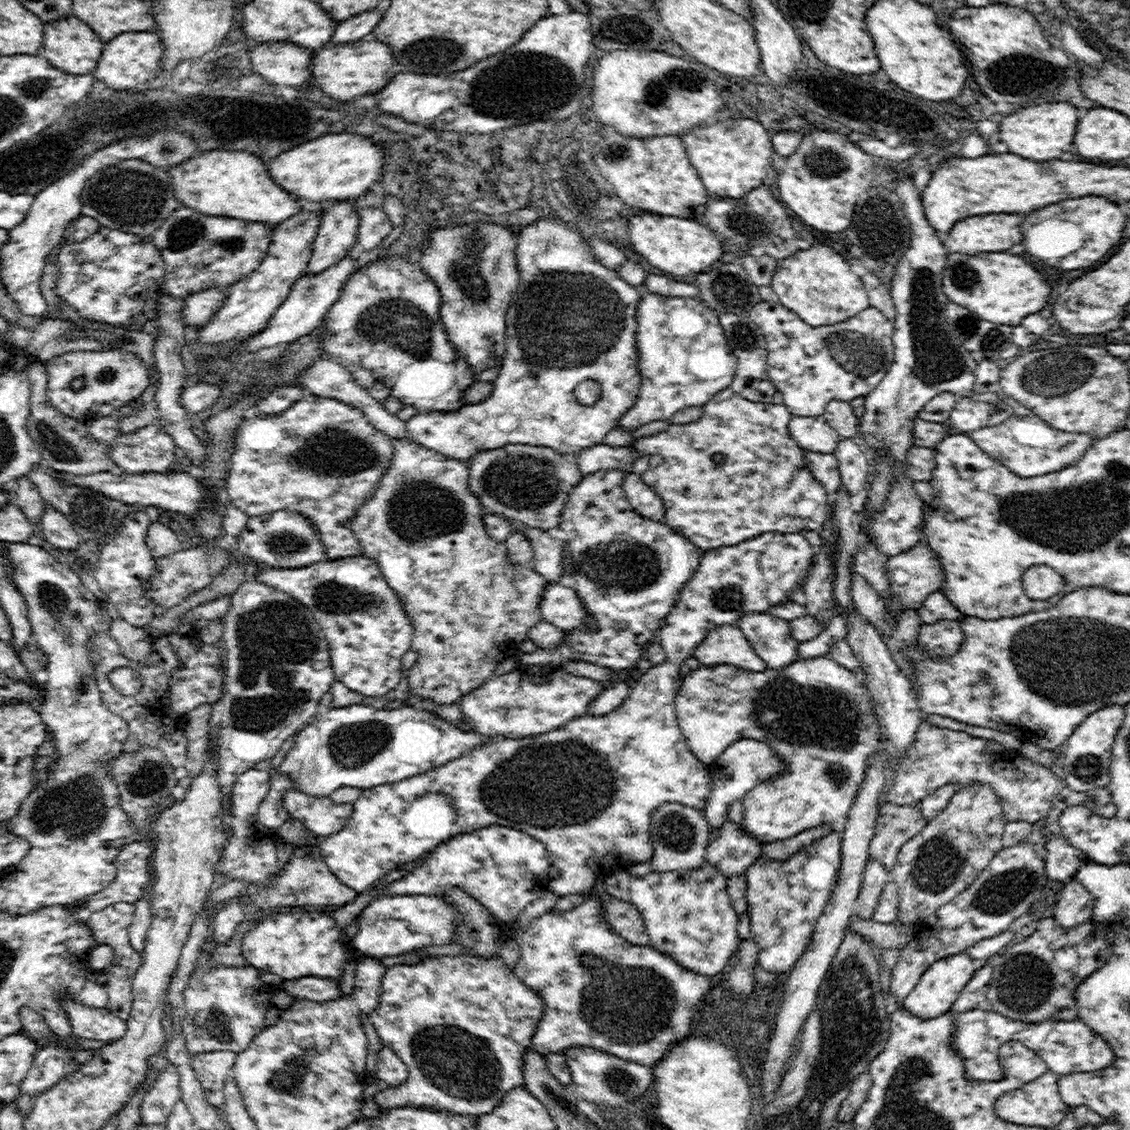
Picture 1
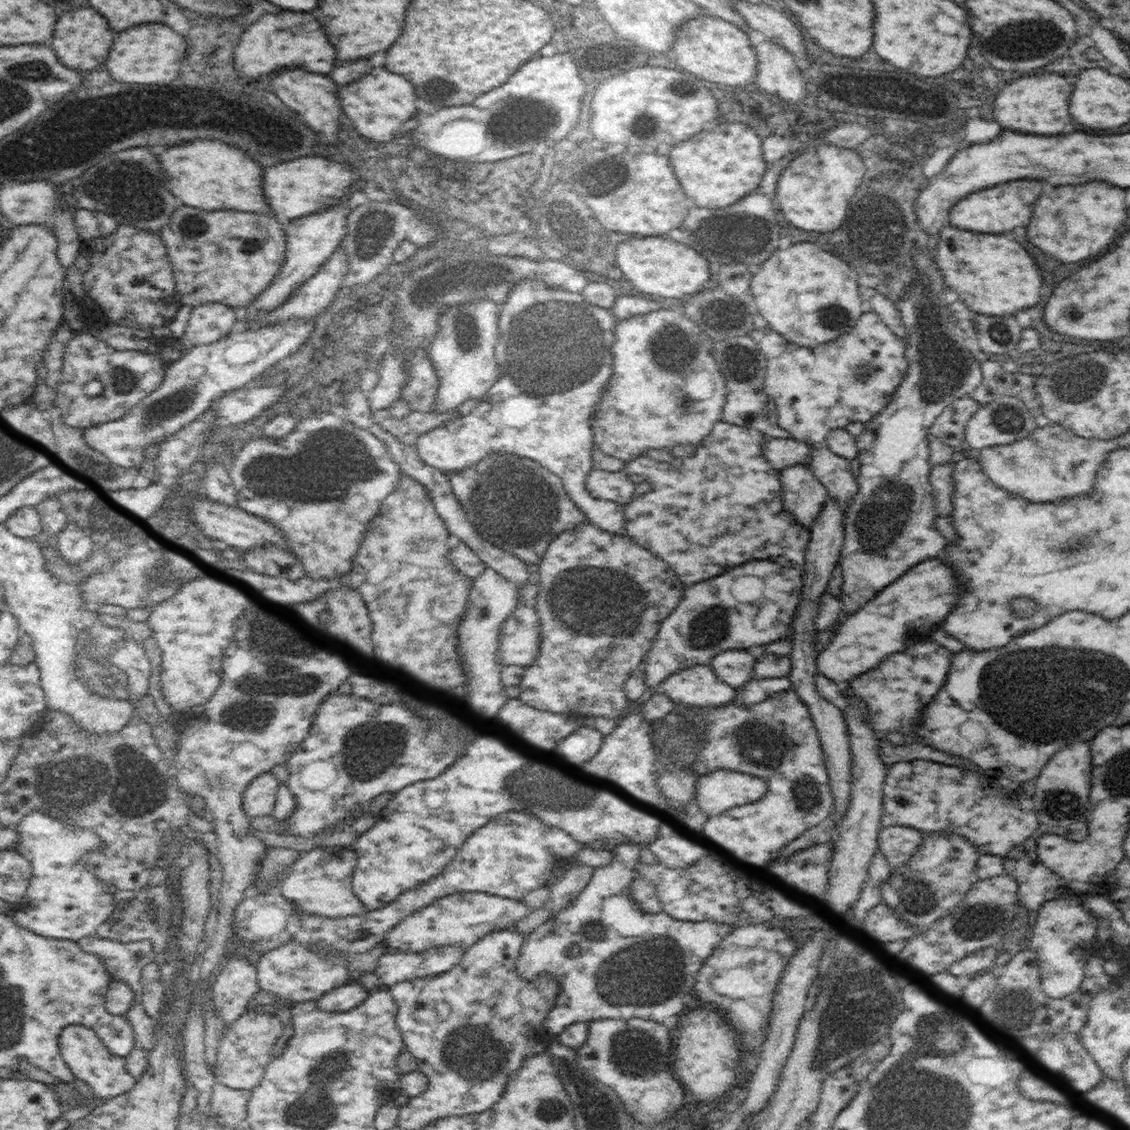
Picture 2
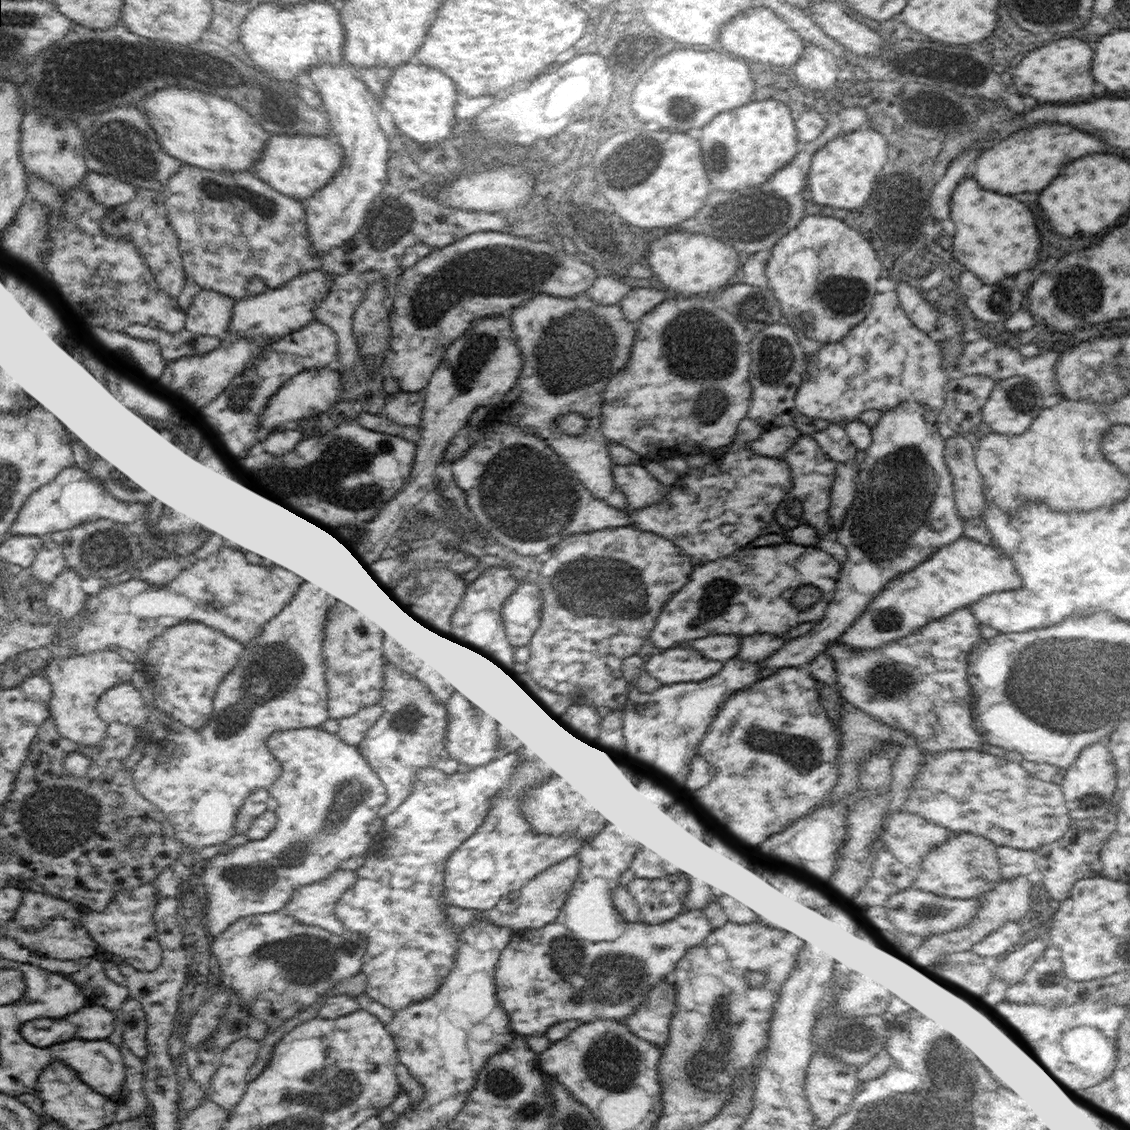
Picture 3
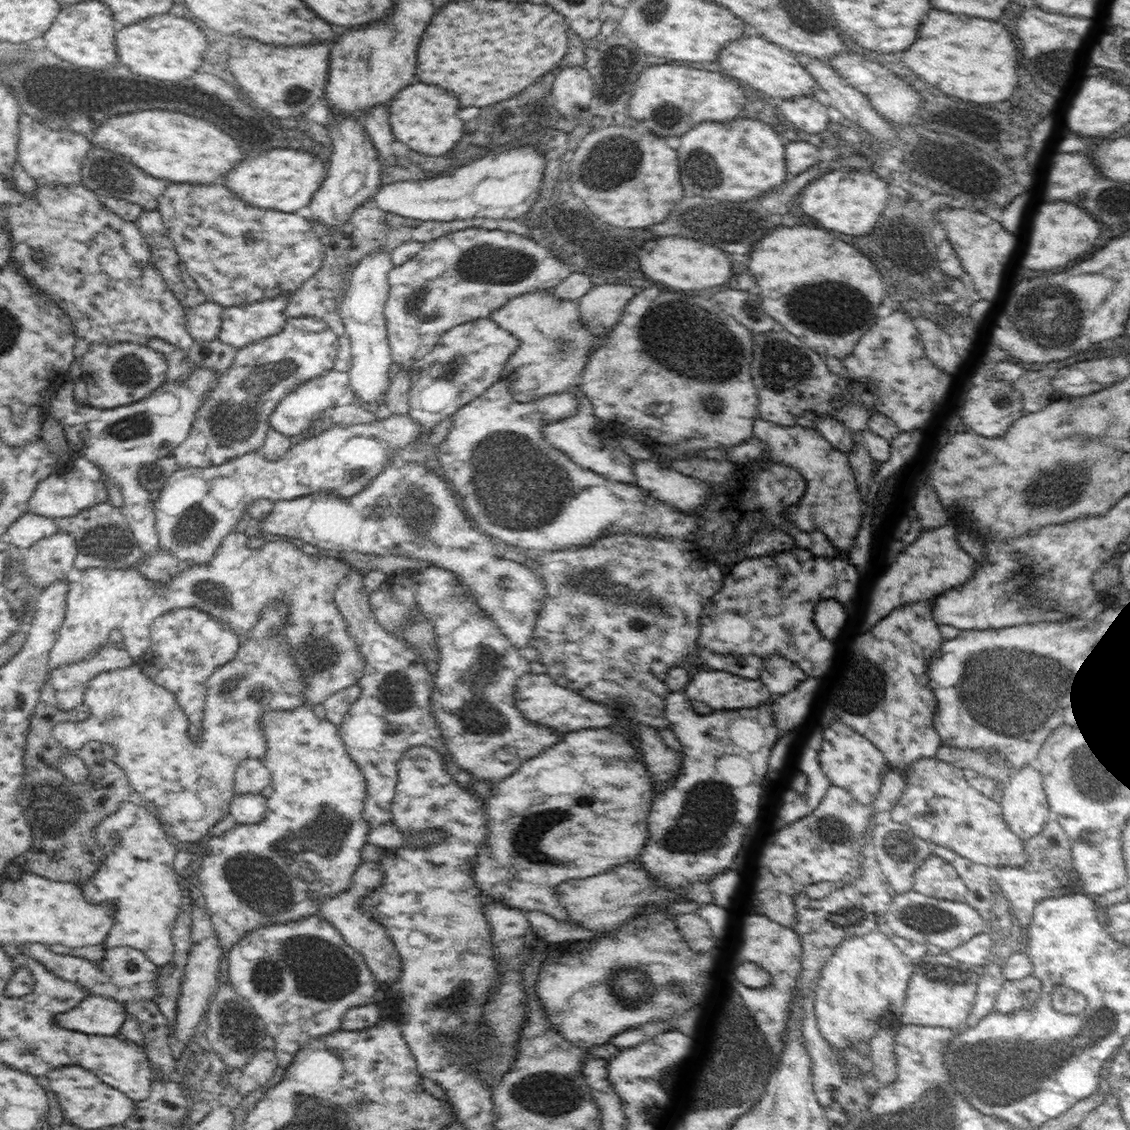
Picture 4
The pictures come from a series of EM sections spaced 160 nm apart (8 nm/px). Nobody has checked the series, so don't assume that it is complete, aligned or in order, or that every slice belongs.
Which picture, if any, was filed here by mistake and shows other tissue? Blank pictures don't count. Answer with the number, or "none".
none

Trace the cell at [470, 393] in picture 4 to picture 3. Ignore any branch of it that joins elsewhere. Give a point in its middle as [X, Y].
[201, 778]

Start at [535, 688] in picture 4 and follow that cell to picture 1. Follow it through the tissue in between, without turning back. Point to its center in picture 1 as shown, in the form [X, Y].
[532, 699]

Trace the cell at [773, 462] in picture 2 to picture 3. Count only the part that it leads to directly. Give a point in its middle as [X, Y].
[776, 443]

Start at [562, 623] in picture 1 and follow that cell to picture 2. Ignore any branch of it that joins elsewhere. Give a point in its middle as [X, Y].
[519, 644]

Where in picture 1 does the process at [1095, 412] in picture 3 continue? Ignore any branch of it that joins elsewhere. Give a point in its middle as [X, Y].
[1026, 445]

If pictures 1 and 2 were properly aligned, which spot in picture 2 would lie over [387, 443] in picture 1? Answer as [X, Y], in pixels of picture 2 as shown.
[381, 459]

